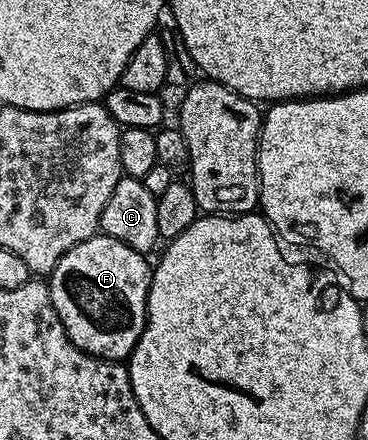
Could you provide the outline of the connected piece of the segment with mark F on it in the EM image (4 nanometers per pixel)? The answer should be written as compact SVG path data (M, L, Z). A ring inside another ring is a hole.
M100 233L73 245L73 249L57 261L49 276L53 309L57 309L57 317L61 317L65 333L77 349L108 361L123 361L130 356L147 323L147 294L151 291L153 270L147 259L144 252L129 249L129 245Z

